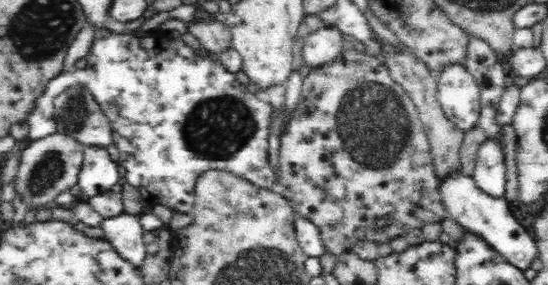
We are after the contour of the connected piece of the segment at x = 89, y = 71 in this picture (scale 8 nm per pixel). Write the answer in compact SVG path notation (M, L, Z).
M97 28L94 35L94 41L90 47L89 53L86 59L88 60L87 66L83 70L77 69L74 73L60 73L56 77L53 77L45 86L44 89L36 96L33 101L33 106L28 110L25 117L25 123L30 127L29 137L32 140L46 137L51 133L57 131L55 119L54 119L54 106L52 105L54 98L62 93L68 86L72 84L78 84L88 87L90 93L96 98L96 102L100 104L100 109L104 112L104 115L110 120L112 128L113 141L118 147L120 152L118 164L121 167L123 176L127 179L127 182L135 187L138 192L143 194L143 198L150 201L153 204L162 204L171 209L173 213L187 213L190 214L195 201L195 191L193 185L196 178L207 169L224 169L232 170L244 178L248 178L254 185L266 190L272 189L279 181L279 172L276 173L270 165L270 151L268 151L268 134L270 133L270 121L272 121L272 105L267 98L259 93L252 93L248 91L248 87L238 79L236 79L235 73L228 71L228 68L222 64L221 55L217 52L210 51L198 51L194 53L192 47L188 47L179 36L170 36L166 45L158 43L154 53L148 51L148 49L140 49L140 47L130 47L128 41L124 43L124 32L115 33L107 28Z

